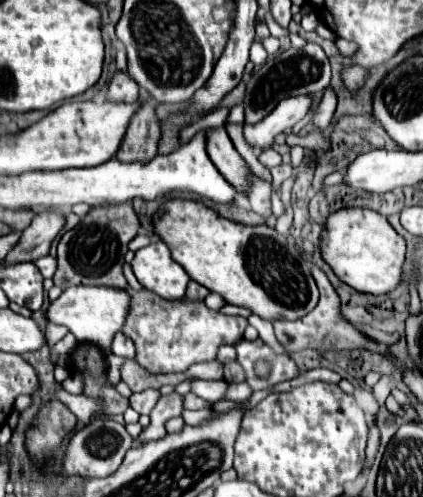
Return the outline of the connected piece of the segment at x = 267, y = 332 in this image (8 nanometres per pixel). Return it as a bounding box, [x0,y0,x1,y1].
[248,315,284,353]

